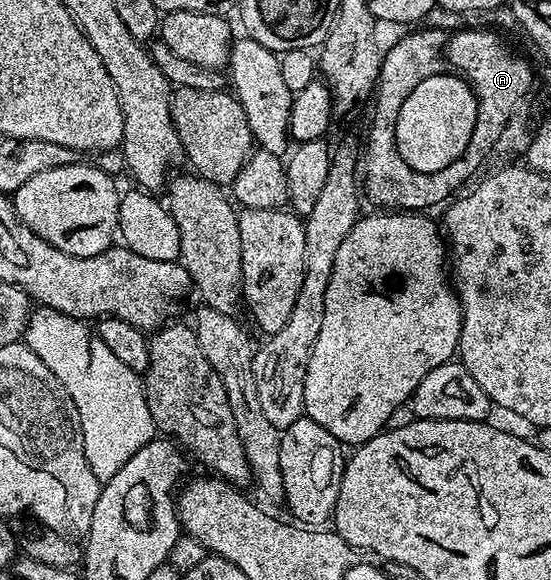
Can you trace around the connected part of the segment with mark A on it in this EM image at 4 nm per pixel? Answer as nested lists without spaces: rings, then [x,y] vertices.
[[[491,28],[456,29],[447,39],[445,58],[463,75],[479,99],[479,115],[475,121],[472,141],[494,142],[511,118],[516,117],[523,97],[531,90],[531,70],[507,47],[502,33]]]

